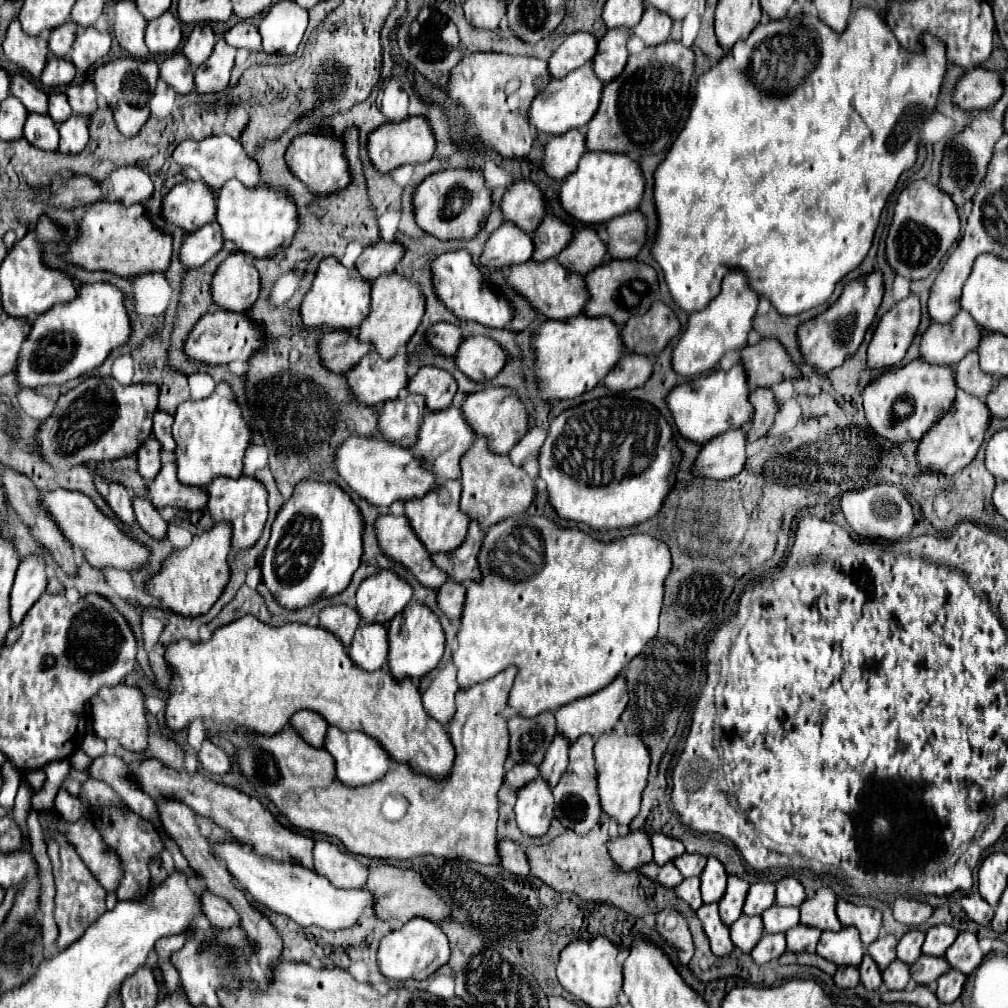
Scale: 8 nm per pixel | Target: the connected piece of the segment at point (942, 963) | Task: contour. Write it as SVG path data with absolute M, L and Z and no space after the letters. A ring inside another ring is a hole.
M921 955L911 965L911 977L919 985L931 985L935 983L943 973L947 973L951 965L945 961L945 957L933 957L933 955Z

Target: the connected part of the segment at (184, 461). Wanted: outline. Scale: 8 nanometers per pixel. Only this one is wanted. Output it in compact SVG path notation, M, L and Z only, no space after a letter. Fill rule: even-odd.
M219 383L215 391L201 401L185 401L177 407L173 423L177 441L177 477L185 485L205 487L215 477L241 477L243 457L253 439L253 429L241 413L241 405L229 383Z

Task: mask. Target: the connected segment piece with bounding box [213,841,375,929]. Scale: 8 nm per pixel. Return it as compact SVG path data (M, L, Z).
M225 841L217 843L213 847L215 857L225 861L227 871L251 893L251 897L281 915L287 915L295 923L307 927L307 925L317 925L323 929L351 929L359 923L363 915L375 913L373 903L375 897L373 893L365 889L353 889L353 891L343 891L337 889L327 877L317 875L315 871L293 865L293 863L283 863L283 861L271 861L267 857L259 857L255 853L243 851L237 843Z

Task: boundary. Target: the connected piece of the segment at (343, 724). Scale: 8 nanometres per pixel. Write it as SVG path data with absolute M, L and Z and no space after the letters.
M241 617L229 627L219 627L213 633L213 639L207 643L191 643L177 641L173 643L165 659L171 663L173 671L181 677L181 687L171 693L167 701L167 727L179 731L187 727L193 719L211 719L217 727L209 729L211 733L227 727L227 729L243 729L257 731L261 735L275 735L281 731L293 713L301 709L311 709L323 715L329 725L337 725L341 731L363 731L371 737L377 737L389 755L397 761L409 763L417 773L445 777L453 765L455 749L451 745L449 733L445 727L435 721L421 703L421 691L409 677L397 679L389 673L389 669L365 671L357 667L345 645L323 627L309 627L301 623L287 623L283 627L273 627L257 617Z

